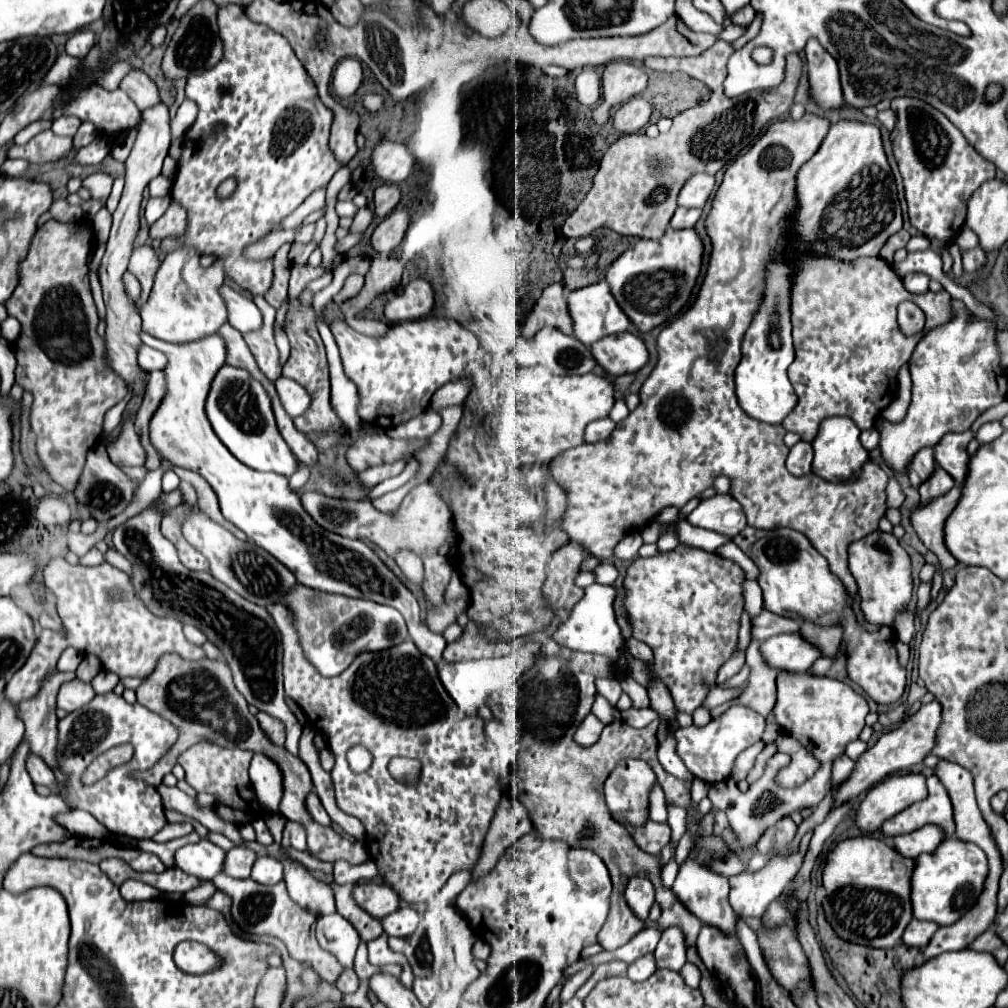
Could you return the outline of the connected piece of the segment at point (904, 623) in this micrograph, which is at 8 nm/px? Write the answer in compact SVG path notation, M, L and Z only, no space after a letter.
M906 610L897 613L895 623L893 623L893 629L895 629L899 641L903 641L903 643L909 643L909 641L911 641L913 631L915 631L913 619L915 619L915 613L913 613L913 611Z

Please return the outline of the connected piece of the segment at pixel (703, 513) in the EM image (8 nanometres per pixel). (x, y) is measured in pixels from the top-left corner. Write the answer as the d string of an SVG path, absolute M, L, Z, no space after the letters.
M715 495L711 499L703 499L697 509L687 517L687 521L695 527L711 529L729 537L735 537L745 529L745 513L737 499L731 495Z

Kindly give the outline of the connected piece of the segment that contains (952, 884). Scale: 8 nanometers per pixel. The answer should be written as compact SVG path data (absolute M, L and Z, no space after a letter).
M943 839L931 853L921 853L915 859L911 875L911 905L913 917L919 921L935 921L937 925L951 925L975 905L987 877L987 857L973 845L959 839Z

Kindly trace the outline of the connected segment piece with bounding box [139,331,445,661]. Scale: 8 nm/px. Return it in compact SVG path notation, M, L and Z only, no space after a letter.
M143 331L139 333L139 337L145 345L159 349L167 355L167 369L163 369L167 393L149 423L151 445L159 451L161 461L165 459L173 467L185 467L199 473L217 493L219 507L225 519L235 523L249 541L275 555L277 561L281 561L287 569L291 569L291 573L295 573L295 579L299 583L319 591L331 591L347 597L363 597L375 603L395 607L405 617L409 637L417 645L417 649L433 661L439 661L445 649L443 635L437 635L429 631L427 625L423 625L417 599L391 573L391 569L387 569L385 563L361 539L347 539L337 533L329 533L321 529L315 521L311 521L309 513L299 501L299 495L289 487L287 477L279 473L259 473L243 465L219 441L205 415L205 399L211 379L225 363L225 341L219 335L211 335L203 337L203 341L171 345Z

